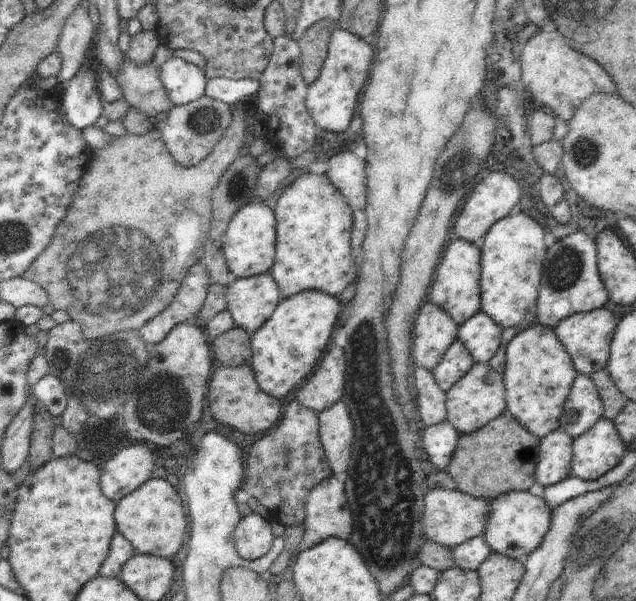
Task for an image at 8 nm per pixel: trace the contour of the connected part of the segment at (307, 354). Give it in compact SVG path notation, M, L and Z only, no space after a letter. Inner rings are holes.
M321 290L302 291L283 299L272 316L252 335L250 367L266 394L278 400L288 398L288 394L308 378L326 352L330 334L342 310L340 300L344 297L337 298Z

